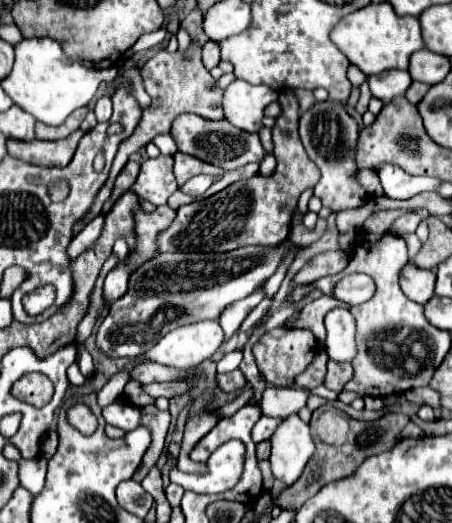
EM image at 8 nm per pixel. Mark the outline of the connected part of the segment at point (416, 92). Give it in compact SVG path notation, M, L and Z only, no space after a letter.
M413 82L413 84L409 86L409 90L405 92L405 96L409 98L409 102L419 104L419 102L423 100L423 96L427 94L427 90L429 90L429 88L431 88L429 84L423 84L423 82Z

